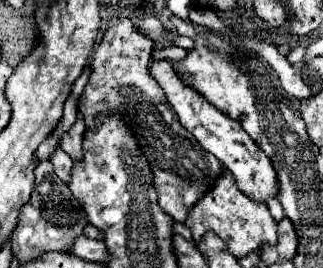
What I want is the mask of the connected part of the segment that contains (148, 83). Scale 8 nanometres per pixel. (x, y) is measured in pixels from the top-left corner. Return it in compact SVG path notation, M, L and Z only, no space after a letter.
M130 19L112 21L102 43L94 49L92 75L80 97L80 111L86 117L86 127L94 125L94 115L108 115L110 111L120 111L132 123L138 143L150 159L160 207L178 223L184 223L196 201L214 187L214 181L222 175L224 167L214 155L202 149L192 133L180 125L164 91L154 77L148 75L150 55L152 41L136 35Z

